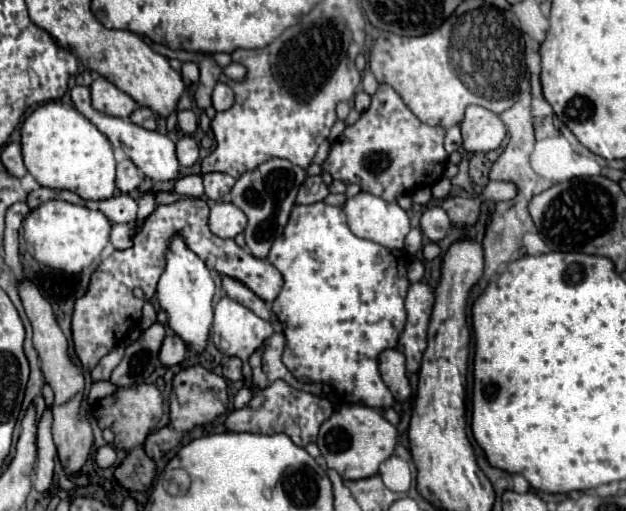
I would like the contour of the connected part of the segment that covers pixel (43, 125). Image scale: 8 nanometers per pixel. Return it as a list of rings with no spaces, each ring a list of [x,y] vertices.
[[[60,100],[35,108],[21,126],[21,148],[27,172],[47,188],[71,190],[85,200],[107,200],[115,192],[115,158],[105,134],[81,112]]]

